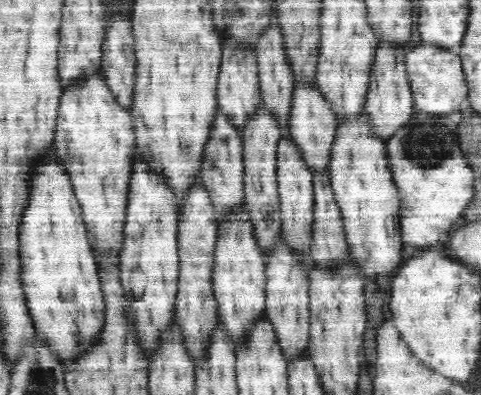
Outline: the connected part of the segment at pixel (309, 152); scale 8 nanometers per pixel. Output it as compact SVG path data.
M297 82L294 87L294 100L291 102L289 119L290 137L299 148L299 153L303 156L303 161L307 163L310 172L328 172L331 146L339 126L337 117L317 86L299 85Z

